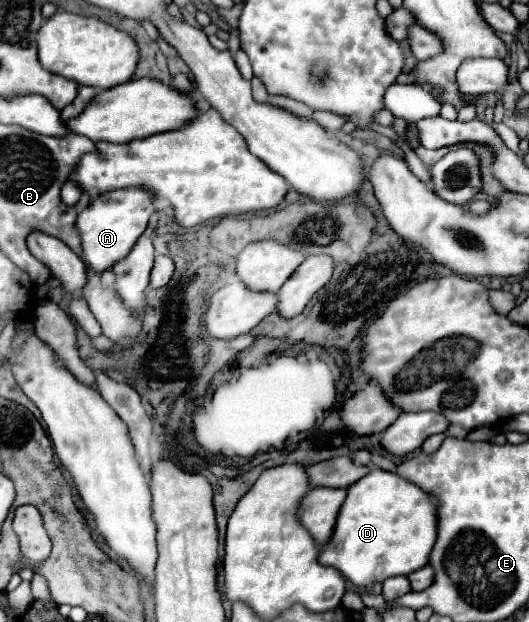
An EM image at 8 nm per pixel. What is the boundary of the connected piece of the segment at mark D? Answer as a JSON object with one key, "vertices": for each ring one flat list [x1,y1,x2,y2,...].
{"vertices":[[372,468,370,474,348,486,348,496,338,512,336,526,332,530,330,540,320,548,318,562,324,566,336,568,344,580,348,580,356,588,374,586,392,576,408,576,428,564,428,554,436,540,436,500,424,494,412,482,398,478,392,472,384,472,380,468]]}

